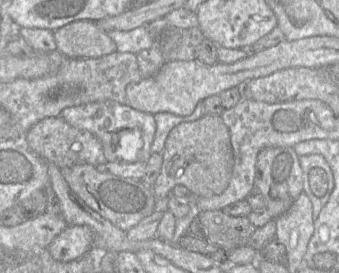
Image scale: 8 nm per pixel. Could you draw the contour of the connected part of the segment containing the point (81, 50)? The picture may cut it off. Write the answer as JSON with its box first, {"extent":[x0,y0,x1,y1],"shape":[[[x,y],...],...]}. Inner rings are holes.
{"extent":[54,21,117,59],"shape":[[[75,21],[54,31],[57,50],[71,59],[98,58],[117,51],[109,34],[93,21]]]}

